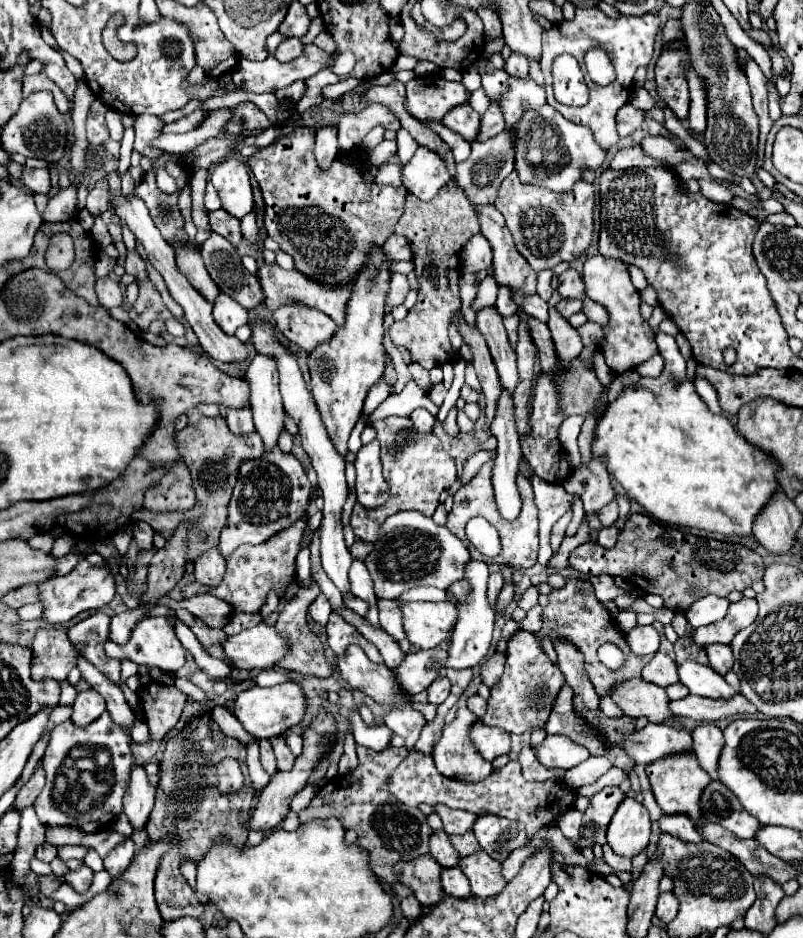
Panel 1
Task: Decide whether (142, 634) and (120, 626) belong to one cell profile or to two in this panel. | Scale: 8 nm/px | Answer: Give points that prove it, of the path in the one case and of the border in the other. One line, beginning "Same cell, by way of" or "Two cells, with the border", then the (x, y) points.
Two cells, with the border (109, 640), (119, 645), (119, 647), (127, 645), (136, 622), (148, 613)

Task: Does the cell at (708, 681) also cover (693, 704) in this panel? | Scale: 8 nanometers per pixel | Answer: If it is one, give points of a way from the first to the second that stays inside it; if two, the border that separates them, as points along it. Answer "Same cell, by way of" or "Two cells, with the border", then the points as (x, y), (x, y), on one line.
Two cells, with the border (690, 694), (700, 695), (701, 697), (708, 697), (709, 699), (728, 700), (728, 698), (733, 698), (736, 695), (737, 691)

